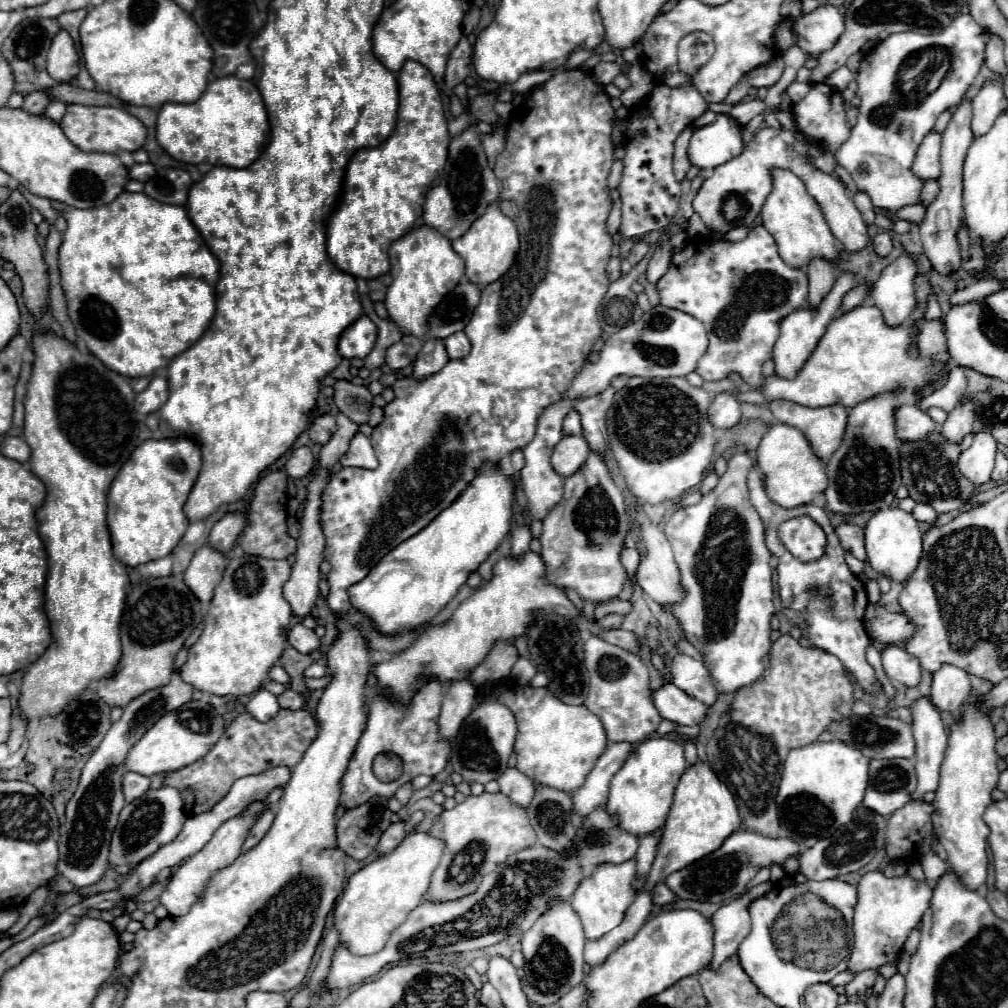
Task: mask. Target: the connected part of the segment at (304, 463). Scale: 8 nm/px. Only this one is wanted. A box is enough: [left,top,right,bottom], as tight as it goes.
[285,446,315,480]

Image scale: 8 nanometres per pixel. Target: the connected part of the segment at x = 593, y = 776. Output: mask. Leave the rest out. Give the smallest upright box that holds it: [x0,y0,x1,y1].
[573,742,631,818]

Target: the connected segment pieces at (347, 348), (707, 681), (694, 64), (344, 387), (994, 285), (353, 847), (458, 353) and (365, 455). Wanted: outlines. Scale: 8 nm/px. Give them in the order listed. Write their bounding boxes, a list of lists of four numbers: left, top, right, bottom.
[[339,314,377,358],[669,654,719,706],[679,32,715,76],[333,380,373,424],[951,280,1005,304],[337,798,391,860],[445,332,471,358],[341,432,377,470]]

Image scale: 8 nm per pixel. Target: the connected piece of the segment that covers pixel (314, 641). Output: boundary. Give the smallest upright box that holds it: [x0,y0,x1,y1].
[287,624,319,654]

